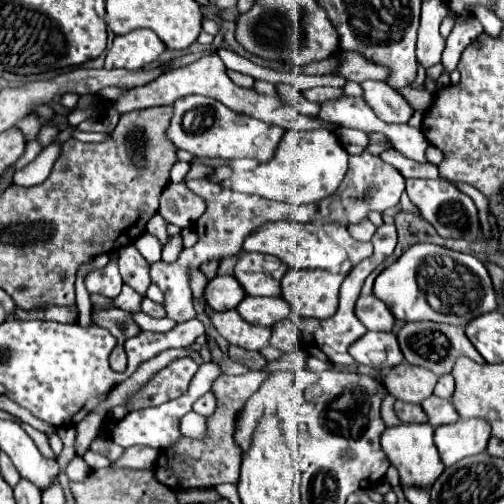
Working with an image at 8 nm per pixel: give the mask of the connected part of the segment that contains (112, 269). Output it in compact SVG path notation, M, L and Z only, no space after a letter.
M114 259L108 261L108 265L104 267L104 271L94 271L86 277L86 289L90 293L98 293L104 295L108 299L118 297L120 289L122 289L122 277L118 271L118 263Z

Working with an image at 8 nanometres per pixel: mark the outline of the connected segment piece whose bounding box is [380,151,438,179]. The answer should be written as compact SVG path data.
M384 151L380 155L384 161L388 161L390 165L394 165L404 177L424 177L424 179L438 179L438 169L430 163L416 163L408 157L404 157L402 153L394 153L394 151Z

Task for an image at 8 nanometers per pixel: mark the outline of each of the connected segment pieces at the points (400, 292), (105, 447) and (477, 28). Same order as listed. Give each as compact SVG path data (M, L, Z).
M416 243L374 281L374 295L384 301L400 321L438 321L466 327L482 313L498 309L490 275L476 257L432 243Z
M100 435L92 441L90 449L96 451L96 453L100 453L100 455L104 455L104 457L108 457L108 459L112 459L112 461L120 459L122 453L124 453L124 449L120 445L116 445L112 439Z
M476 15L468 17L468 19L466 17L464 19L456 19L454 29L446 39L446 49L442 53L442 63L444 63L448 73L456 69L462 51L470 43L474 43L482 33L484 33L484 29L482 29L482 23L476 19Z

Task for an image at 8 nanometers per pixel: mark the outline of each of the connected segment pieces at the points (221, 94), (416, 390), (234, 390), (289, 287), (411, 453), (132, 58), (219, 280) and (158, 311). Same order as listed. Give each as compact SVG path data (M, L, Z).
M214 53L214 55L206 55L186 67L180 67L180 69L172 69L164 75L160 75L156 81L152 81L152 85L144 85L142 89L130 89L126 93L122 93L118 99L112 101L112 105L116 107L116 111L120 115L124 113L130 113L130 111L136 111L136 109L148 109L148 107L158 107L158 105L172 105L176 99L184 97L184 95L206 95L206 97L212 97L220 103L224 103L226 107L230 107L232 111L238 111L238 113L246 113L254 119L260 119L260 121L266 121L266 123L272 123L272 125L278 125L278 127L284 127L284 129L300 129L300 131L306 131L306 129L318 129L318 127L326 127L330 131L336 131L338 125L332 125L332 123L326 123L326 121L318 121L318 119L310 119L306 115L302 115L296 107L284 103L280 97L268 97L268 95L260 95L256 93L254 89L242 89L238 85L234 85L230 81L230 77L226 75L226 67L222 63L222 59Z
M400 363L392 367L384 377L384 387L396 399L408 403L422 403L426 397L432 395L438 377L422 367Z
M250 371L240 377L220 375L212 383L212 393L216 397L216 411L206 419L208 431L204 439L188 439L182 437L174 445L159 451L158 461L154 466L154 475L160 483L164 483L170 489L212 489L220 483L236 483L238 481L238 469L242 461L242 449L234 441L234 427L236 417L242 413L246 401L262 381L268 377L264 371Z
M292 269L282 277L282 297L300 317L328 319L338 309L338 289L344 275L326 269Z
M400 423L396 427L386 427L380 435L380 445L390 459L390 463L400 471L400 483L402 485L414 485L414 487L430 487L440 473L444 471L444 465L440 461L438 449L432 441L434 427L428 423Z
M134 29L128 35L118 35L106 55L106 69L122 67L122 69L142 69L154 63L166 47L150 29Z
M216 275L204 287L204 301L214 311L236 309L236 305L244 297L246 297L246 293L240 289L240 283L234 277L220 277L220 275Z
M144 297L144 301L142 301L142 311L144 311L146 315L150 315L150 317L164 317L164 315L166 315L166 313L164 313L164 307L162 307L160 303L150 301L148 297Z

